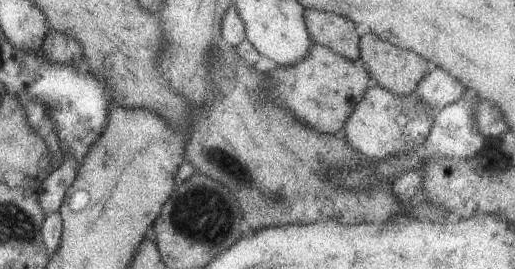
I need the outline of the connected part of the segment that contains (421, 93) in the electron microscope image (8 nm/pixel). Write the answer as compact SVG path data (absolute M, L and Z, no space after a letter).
M440 67L426 74L414 90L417 98L428 105L433 114L441 108L456 102L467 93L458 80Z

